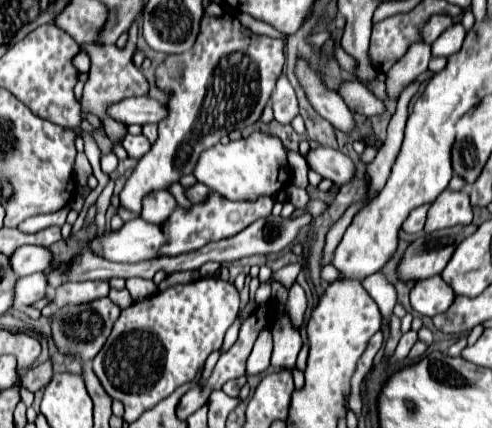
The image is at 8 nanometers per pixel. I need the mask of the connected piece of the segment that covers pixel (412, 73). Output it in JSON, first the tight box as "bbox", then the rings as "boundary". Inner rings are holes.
{"bbox":[387,42,431,100],"boundary":[[[421,42],[421,44],[413,44],[407,54],[387,72],[387,98],[389,100],[397,100],[399,94],[419,76],[427,70],[431,58],[431,46]]]}

